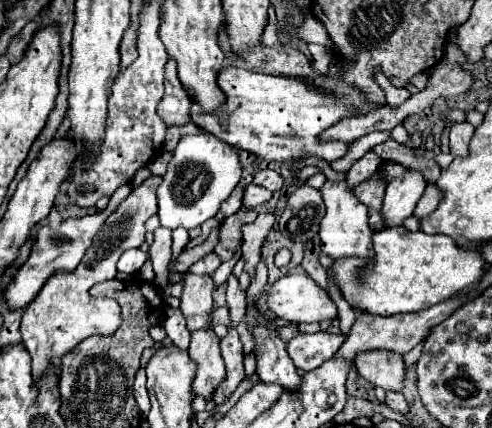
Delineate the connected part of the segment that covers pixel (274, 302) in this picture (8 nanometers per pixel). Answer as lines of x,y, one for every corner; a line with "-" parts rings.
287,274
267,288
267,306
285,322
323,322
337,316
331,296
307,274

